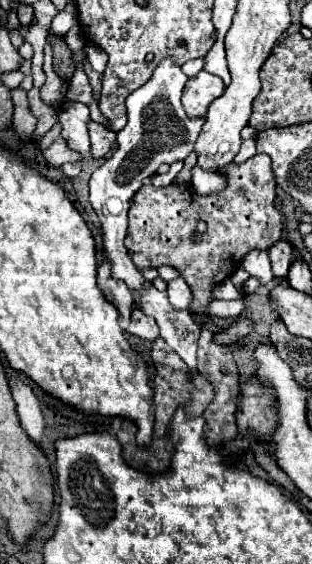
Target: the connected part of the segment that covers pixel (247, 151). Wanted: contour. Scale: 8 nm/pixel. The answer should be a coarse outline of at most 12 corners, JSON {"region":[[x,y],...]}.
{"region":[[254,139],[242,143],[236,163],[256,155]]}

